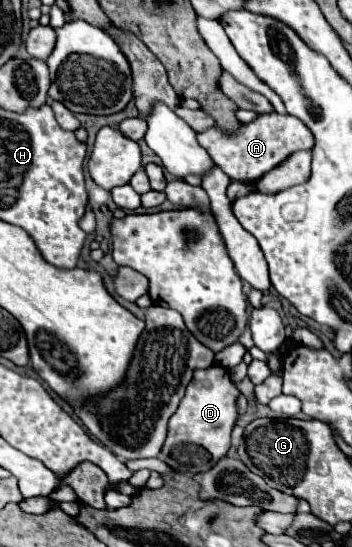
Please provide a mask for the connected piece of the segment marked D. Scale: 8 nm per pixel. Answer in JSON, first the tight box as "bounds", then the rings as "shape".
{"bounds":[159,364,239,474],"shape":[[[215,364],[209,370],[197,370],[193,380],[187,386],[187,392],[169,420],[167,440],[161,448],[159,460],[163,460],[169,468],[185,474],[201,474],[207,472],[221,460],[231,444],[231,430],[239,418],[237,386],[229,378],[229,370]]]}

